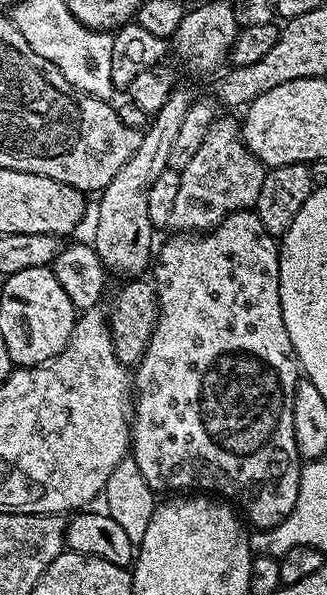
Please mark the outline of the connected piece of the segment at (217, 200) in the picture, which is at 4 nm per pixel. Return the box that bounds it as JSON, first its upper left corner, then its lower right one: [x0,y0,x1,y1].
[169,118,266,234]

